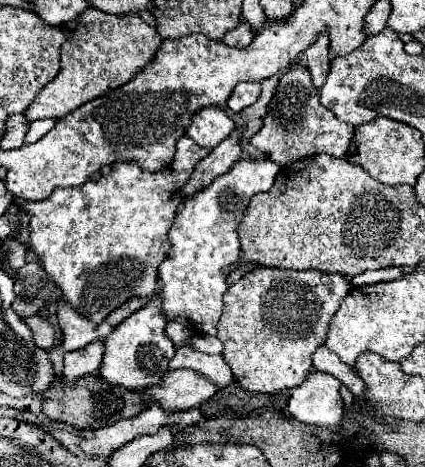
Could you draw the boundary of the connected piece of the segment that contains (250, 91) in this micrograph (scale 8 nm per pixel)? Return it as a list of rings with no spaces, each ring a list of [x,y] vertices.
[[[238,83],[230,95],[230,99],[226,101],[226,105],[234,111],[240,113],[244,107],[256,103],[260,95],[260,83]]]

